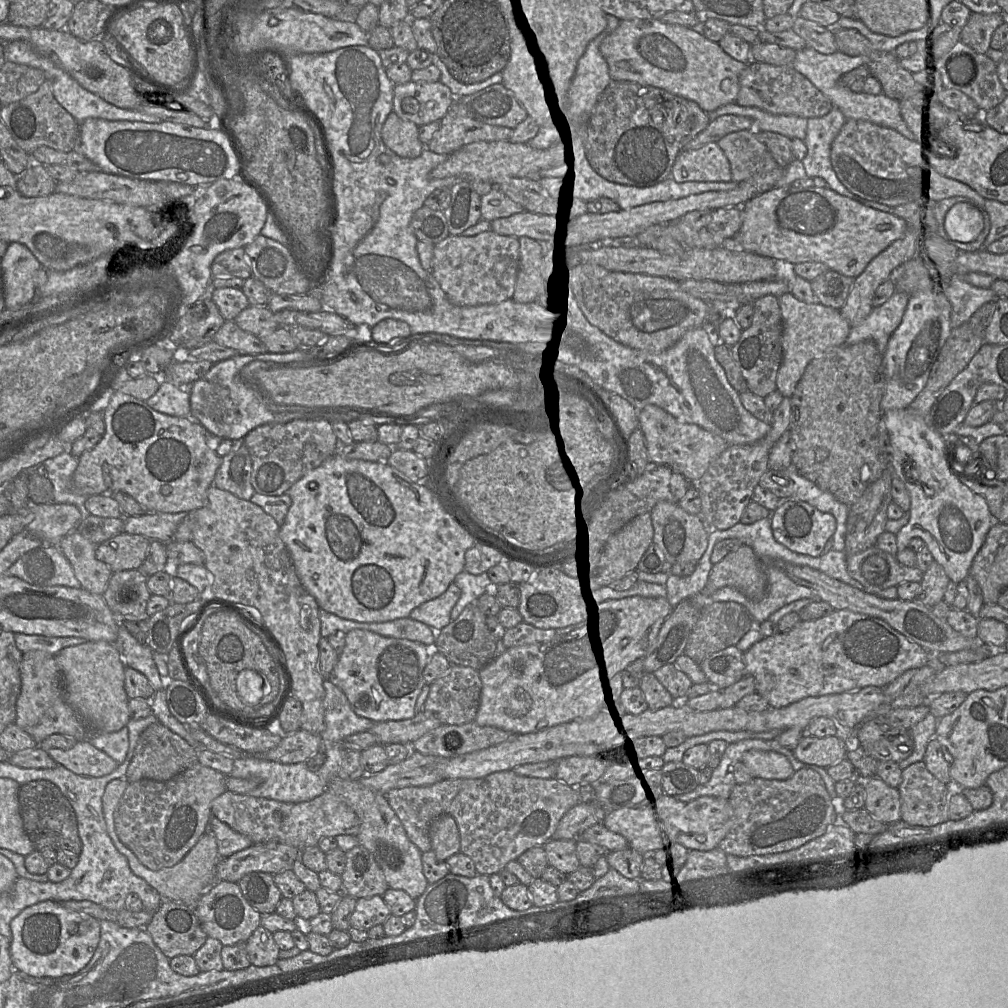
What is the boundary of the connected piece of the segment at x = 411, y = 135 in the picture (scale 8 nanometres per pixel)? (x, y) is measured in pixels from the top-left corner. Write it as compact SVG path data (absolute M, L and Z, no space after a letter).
M394 111L387 116L381 131L384 144L402 158L416 158L425 148L419 140L418 127L415 123L401 119Z

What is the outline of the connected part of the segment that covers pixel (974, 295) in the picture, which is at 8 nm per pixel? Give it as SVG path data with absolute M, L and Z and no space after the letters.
M964 277L944 279L944 292L951 303L951 326L957 328L970 321L973 314L985 303L994 301L997 296L990 288L973 286Z

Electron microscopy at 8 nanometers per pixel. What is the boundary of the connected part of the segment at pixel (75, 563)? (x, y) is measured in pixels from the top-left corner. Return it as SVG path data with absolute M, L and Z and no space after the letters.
M72 532L64 536L57 546L70 562L80 588L102 595L113 572L106 563L96 558L98 545L78 532Z

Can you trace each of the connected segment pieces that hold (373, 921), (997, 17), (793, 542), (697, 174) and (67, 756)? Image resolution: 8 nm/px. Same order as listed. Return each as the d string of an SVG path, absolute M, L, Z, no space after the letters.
M382 896L359 898L350 918L350 925L367 931L375 925L382 925L390 915L391 911Z
M972 13L968 23L961 30L962 43L981 54L991 48L991 39L996 29L1005 23L1002 14Z
M788 500L770 514L774 539L798 554L818 557L823 554L826 543L832 539L836 529L833 515L824 513L801 500Z
M717 142L696 150L682 150L673 165L671 177L678 183L729 182L732 180L730 162Z
M77 741L70 749L51 748L47 751L58 765L75 774L101 777L112 773L118 763L88 741Z

